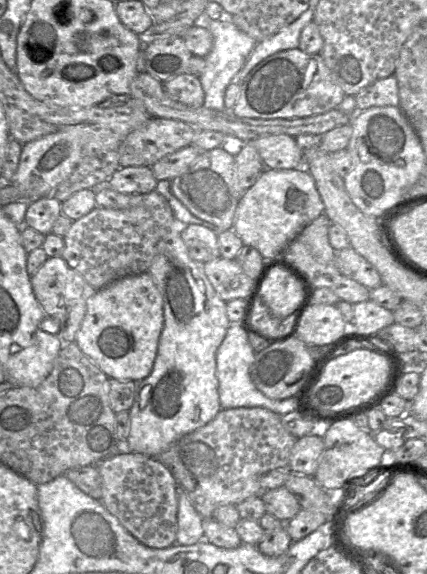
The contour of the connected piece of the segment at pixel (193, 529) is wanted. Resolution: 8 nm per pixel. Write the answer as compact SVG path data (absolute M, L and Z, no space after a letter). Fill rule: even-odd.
M178 484L176 543L193 545L204 538L203 518L194 508L184 489Z

